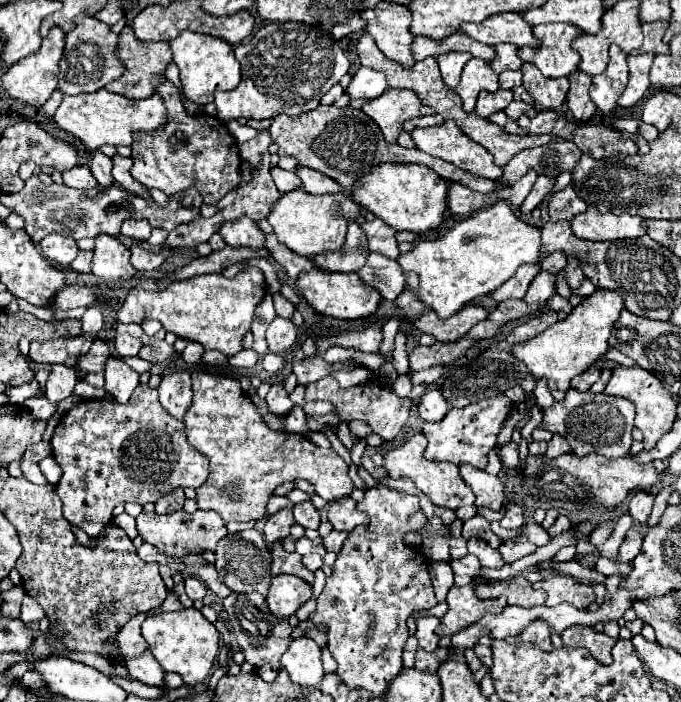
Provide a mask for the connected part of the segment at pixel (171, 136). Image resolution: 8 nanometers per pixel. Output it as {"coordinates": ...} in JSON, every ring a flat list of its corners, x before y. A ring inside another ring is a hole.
{"coordinates":[[163,81,155,93,167,107,167,123,151,133,135,133,131,175,145,187,161,189,165,195,195,187,205,203,217,203,239,185,239,147,227,125,203,113,187,113,179,89,171,81]]}

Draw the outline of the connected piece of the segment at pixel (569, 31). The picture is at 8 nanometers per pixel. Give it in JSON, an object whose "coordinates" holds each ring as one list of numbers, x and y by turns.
{"coordinates":[[535,25,533,35,541,41,541,47,521,47,519,57,525,63,535,63,545,77,567,77,579,67,579,55,571,47,571,41,581,35,575,25]]}

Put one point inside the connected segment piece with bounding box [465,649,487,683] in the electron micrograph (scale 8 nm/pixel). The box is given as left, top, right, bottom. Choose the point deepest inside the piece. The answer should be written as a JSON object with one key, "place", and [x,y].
{"place":[479,670]}

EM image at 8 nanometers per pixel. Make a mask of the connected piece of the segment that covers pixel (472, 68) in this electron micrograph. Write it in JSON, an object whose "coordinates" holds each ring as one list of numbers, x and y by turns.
{"coordinates":[[471,59,461,73,461,81,455,87,455,93,461,97,463,101,463,109,465,111,473,111,475,109,475,101,479,91,497,91,499,89,499,81,497,81,497,73,493,69,487,69,485,61,479,59]]}

